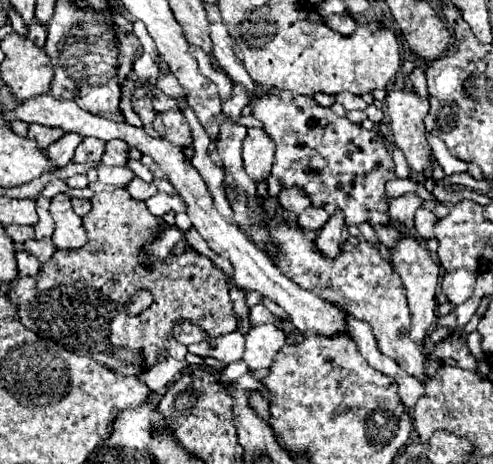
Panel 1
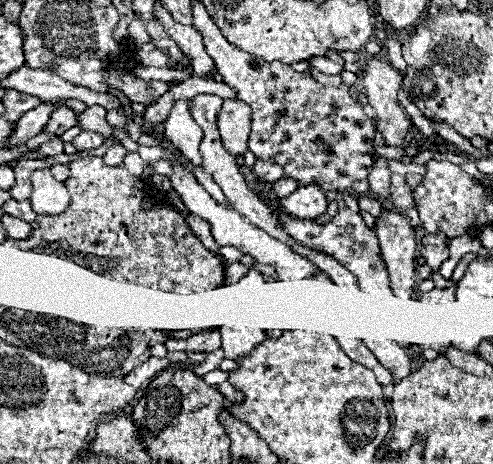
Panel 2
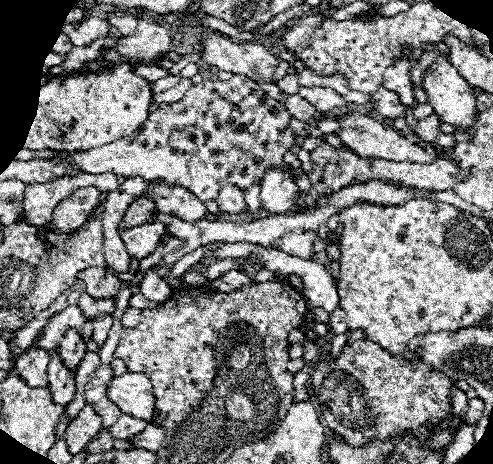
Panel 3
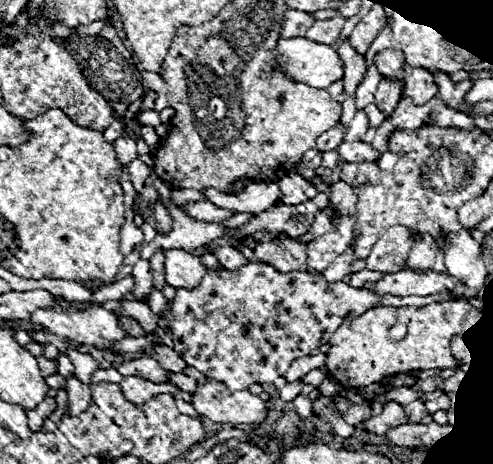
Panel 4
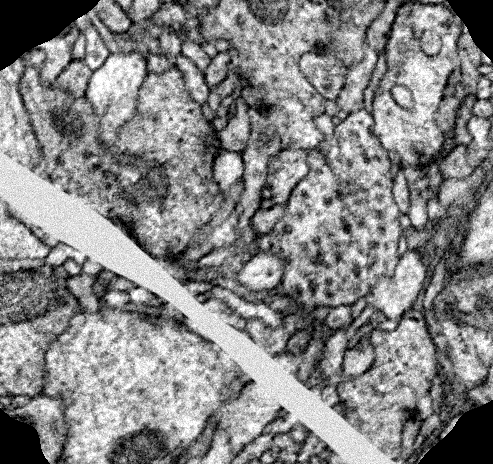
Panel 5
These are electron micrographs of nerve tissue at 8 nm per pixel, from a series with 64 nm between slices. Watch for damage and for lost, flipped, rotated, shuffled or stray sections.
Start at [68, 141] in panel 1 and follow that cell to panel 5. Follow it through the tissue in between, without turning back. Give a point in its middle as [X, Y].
[145, 2]

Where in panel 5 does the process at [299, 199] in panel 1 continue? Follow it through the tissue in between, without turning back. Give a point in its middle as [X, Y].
[264, 221]

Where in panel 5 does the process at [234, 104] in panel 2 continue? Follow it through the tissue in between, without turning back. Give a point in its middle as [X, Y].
[288, 168]

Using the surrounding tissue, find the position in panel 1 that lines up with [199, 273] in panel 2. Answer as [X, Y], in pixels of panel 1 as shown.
[217, 309]

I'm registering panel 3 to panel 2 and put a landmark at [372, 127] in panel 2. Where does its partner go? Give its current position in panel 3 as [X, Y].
[247, 79]

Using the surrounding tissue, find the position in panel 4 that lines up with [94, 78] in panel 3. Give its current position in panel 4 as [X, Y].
[379, 378]

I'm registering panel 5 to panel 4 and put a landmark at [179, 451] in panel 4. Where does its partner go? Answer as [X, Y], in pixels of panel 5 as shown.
[427, 347]

